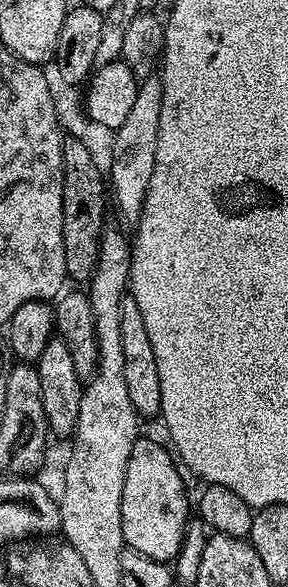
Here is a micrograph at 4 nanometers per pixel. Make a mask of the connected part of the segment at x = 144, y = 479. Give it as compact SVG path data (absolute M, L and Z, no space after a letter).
M135 444L125 466L127 477L121 495L121 530L126 547L162 562L167 560L166 556L174 554L175 548L182 546L183 531L187 528L183 515L193 512L192 501L191 504L183 501L183 493L187 490L182 480L184 473L175 473L176 457L168 456L159 452L155 444Z

